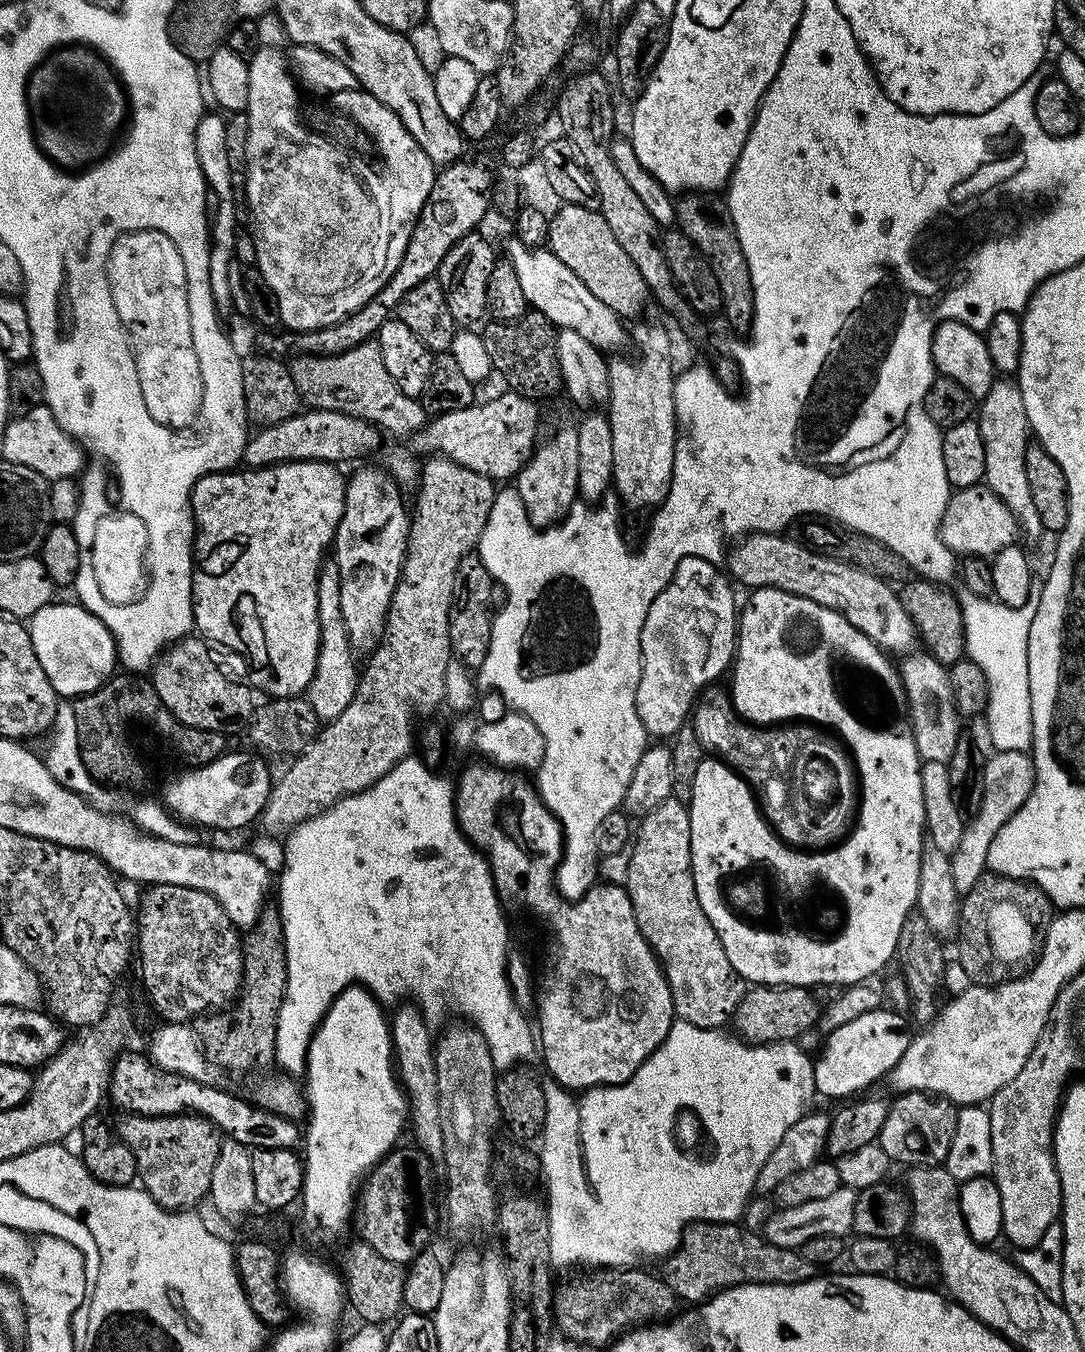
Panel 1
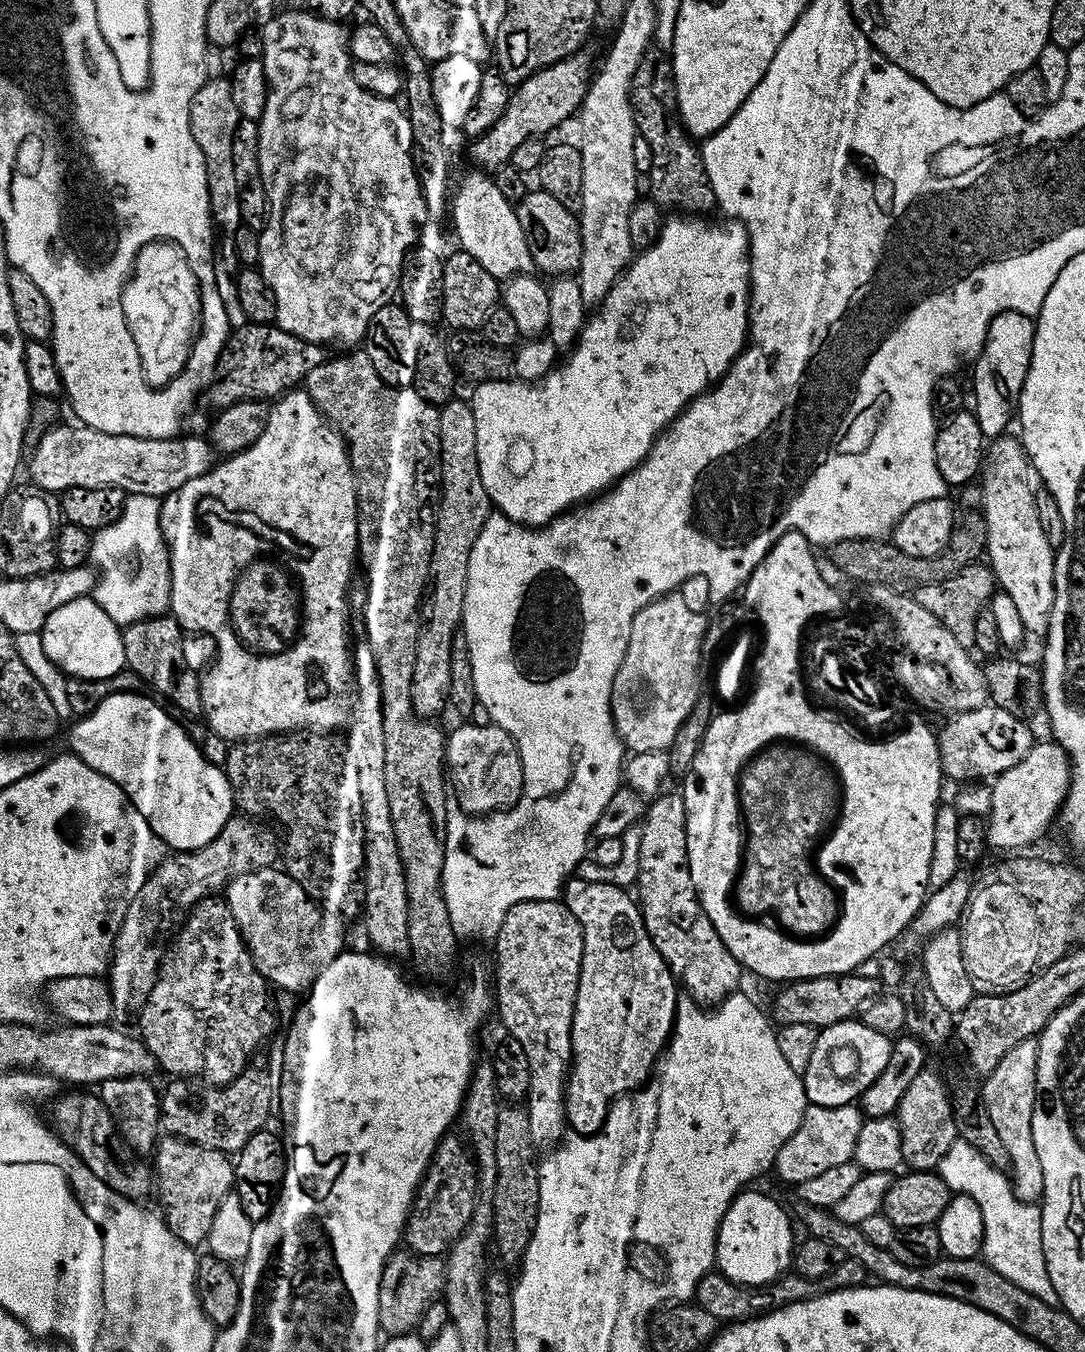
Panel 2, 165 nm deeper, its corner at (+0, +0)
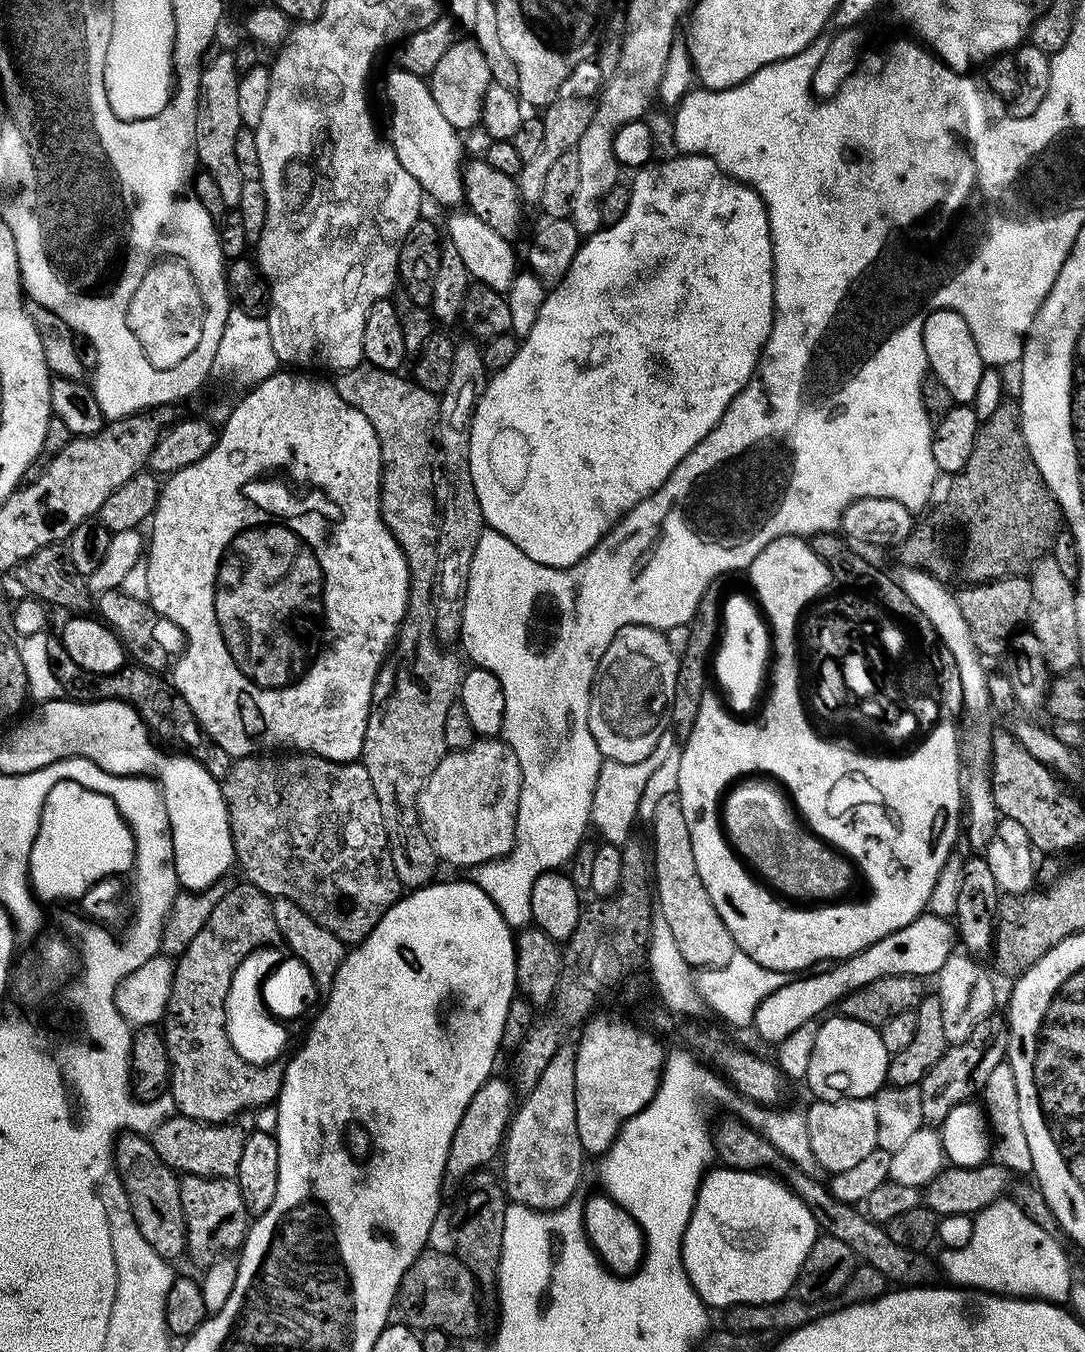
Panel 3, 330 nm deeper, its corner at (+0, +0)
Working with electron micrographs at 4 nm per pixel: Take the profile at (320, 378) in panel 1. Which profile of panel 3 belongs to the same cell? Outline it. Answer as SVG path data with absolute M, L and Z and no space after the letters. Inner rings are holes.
M367 362L360 363L354 369L348 369L345 372L339 373L335 377L334 387L337 394L340 395L350 406L354 406L354 410L358 410L362 414L366 414L366 422L370 422L370 426L374 426L374 434L378 434L378 446L380 447L380 513L390 534L394 536L398 542L398 546L404 552L404 557L408 563L408 612L404 616L404 620L400 623L400 631L397 635L396 642L392 646L391 652L388 654L380 672L376 675L374 682L374 690L372 691L372 705L368 711L368 721L366 722L366 734L364 735L364 745L360 751L362 763L366 774L370 774L370 782L374 782L374 794L378 794L378 806L382 806L382 822L386 826L386 838L388 839L388 849L392 855L394 862L394 874L398 874L401 885L405 889L415 890L424 887L425 884L433 883L436 872L436 864L438 865L438 857L431 840L428 839L427 831L422 827L420 814L416 810L416 799L420 797L420 791L426 786L426 782L430 778L430 774L434 774L434 770L438 766L438 762L442 762L442 758L446 755L446 737L442 735L444 724L446 722L446 714L450 711L450 706L457 703L460 695L460 683L462 677L462 669L460 670L460 660L452 652L447 652L445 645L437 640L432 627L432 587L434 586L434 574L436 573L436 537L440 534L440 526L438 523L438 496L434 491L434 449L436 446L436 419L440 413L440 402L437 393L428 392L421 384L413 382L411 379L403 380L400 374L396 372L387 372L381 368L376 368Z

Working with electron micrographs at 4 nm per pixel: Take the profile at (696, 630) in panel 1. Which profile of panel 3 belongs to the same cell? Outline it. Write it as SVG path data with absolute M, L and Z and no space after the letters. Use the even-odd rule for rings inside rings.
M631 624L614 634L610 646L606 646L606 654L602 654L596 668L588 703L590 734L594 734L594 742L604 760L642 762L642 758L646 758L646 754L650 754L654 746L658 746L658 738L662 738L670 724L668 711L674 698L674 682L678 682L679 665L678 652L672 648L665 633L659 628Z

